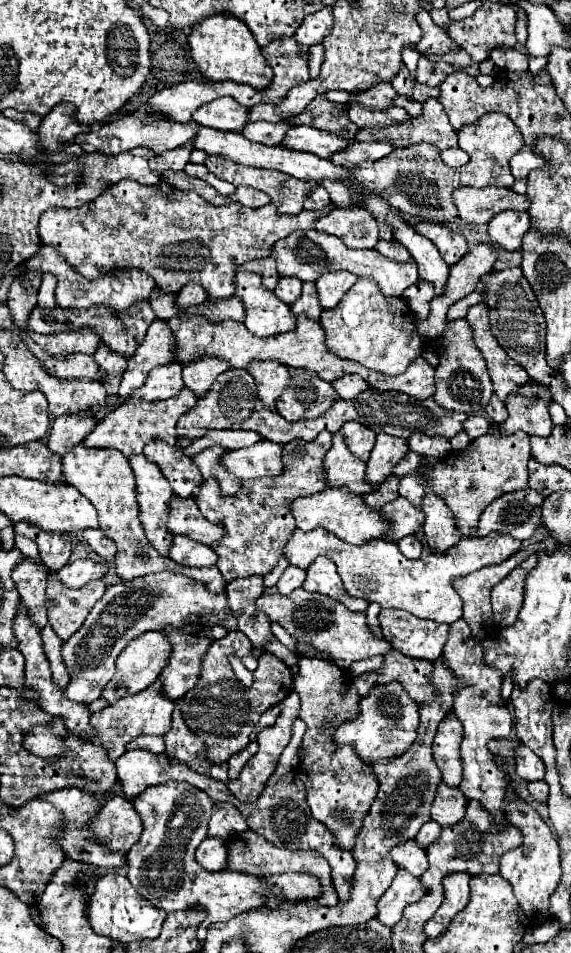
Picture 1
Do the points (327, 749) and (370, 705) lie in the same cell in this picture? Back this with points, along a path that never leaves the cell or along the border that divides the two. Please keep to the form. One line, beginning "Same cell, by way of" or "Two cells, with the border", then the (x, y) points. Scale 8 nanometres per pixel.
Two cells, with the border (361, 698), (360, 714), (356, 717), (356, 720), (342, 723), (342, 726), (336, 729), (334, 735), (336, 743), (351, 745), (360, 756)

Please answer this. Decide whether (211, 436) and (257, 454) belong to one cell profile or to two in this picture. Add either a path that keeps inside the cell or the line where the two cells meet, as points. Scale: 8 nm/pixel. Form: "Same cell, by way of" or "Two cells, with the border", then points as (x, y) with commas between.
Two cells, with the border (227, 450), (233, 451), (236, 449), (251, 447), (252, 445), (258, 443), (258, 441), (261, 441), (261, 438)

